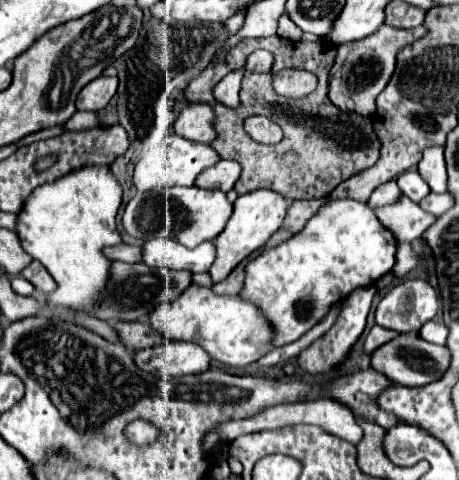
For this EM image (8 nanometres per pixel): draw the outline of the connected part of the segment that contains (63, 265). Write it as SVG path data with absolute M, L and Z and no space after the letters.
M83 167L77 171L71 171L69 175L63 175L61 179L55 179L53 183L39 185L23 203L21 211L17 213L17 235L25 251L33 259L41 262L49 271L57 284L57 289L49 295L41 295L41 301L47 301L51 305L59 307L71 307L89 313L91 307L97 305L105 283L109 279L109 259L101 255L101 249L105 245L117 245L121 243L121 235L115 225L117 209L121 205L121 185L111 173L109 167Z

